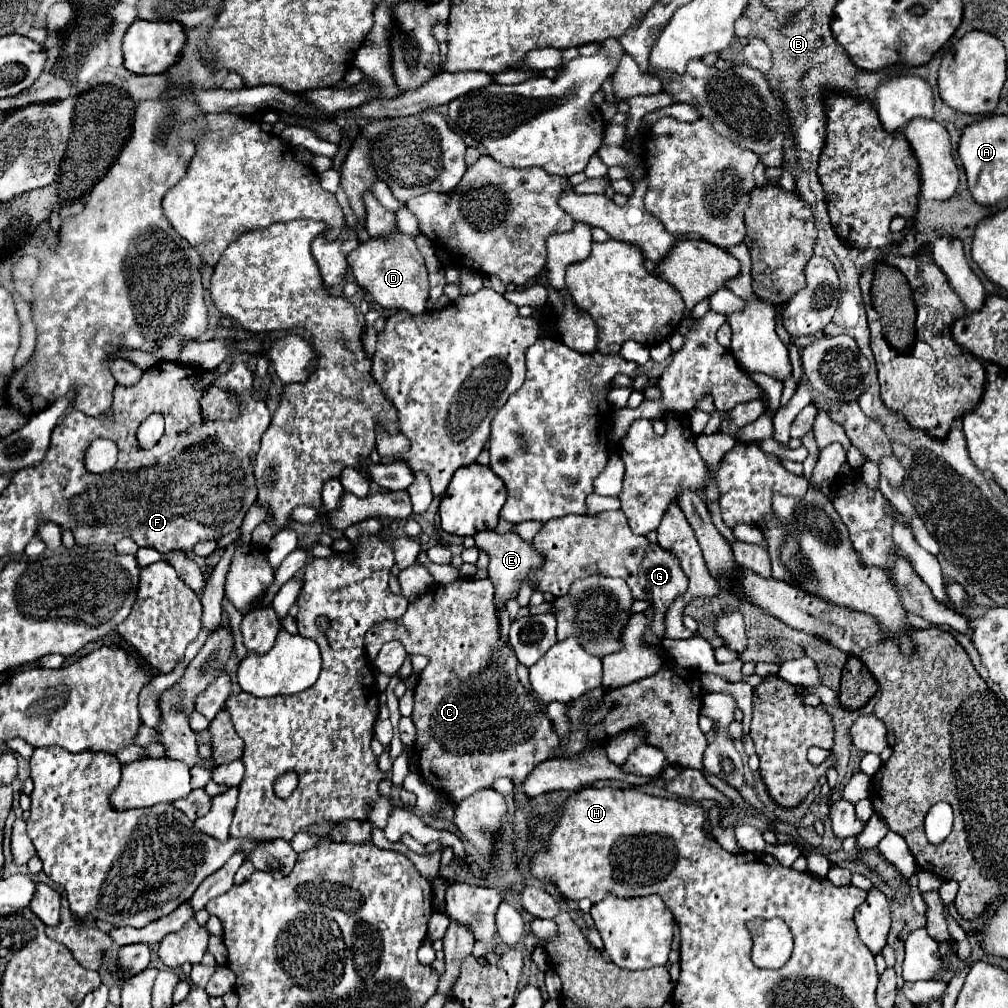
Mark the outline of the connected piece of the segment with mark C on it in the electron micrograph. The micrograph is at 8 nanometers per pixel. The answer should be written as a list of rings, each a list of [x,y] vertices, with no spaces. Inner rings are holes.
[[[459,579],[451,585],[435,585],[429,595],[409,603],[407,613],[395,621],[375,623],[365,635],[365,651],[375,661],[379,649],[387,641],[401,641],[409,653],[429,657],[429,665],[415,685],[413,723],[417,729],[415,753],[419,775],[455,807],[467,795],[489,787],[497,777],[509,777],[513,783],[525,777],[545,759],[555,757],[559,737],[551,719],[541,711],[537,695],[529,695],[515,675],[517,659],[499,637],[499,621],[493,611],[493,583],[483,579]]]

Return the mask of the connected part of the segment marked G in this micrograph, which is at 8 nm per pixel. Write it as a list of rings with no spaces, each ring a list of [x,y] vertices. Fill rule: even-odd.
[[[621,509],[597,515],[565,515],[551,519],[541,527],[533,543],[545,559],[541,571],[537,571],[537,587],[541,587],[541,591],[559,597],[569,591],[569,585],[575,579],[585,575],[603,573],[609,577],[621,577],[631,587],[635,599],[653,601],[655,615],[651,627],[659,637],[663,637],[665,611],[677,595],[685,593],[687,575],[683,573],[677,555],[665,551],[659,543],[649,543],[645,537],[631,533]]]

